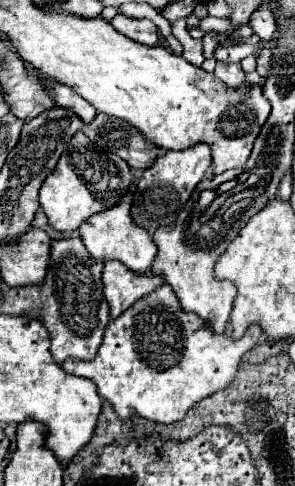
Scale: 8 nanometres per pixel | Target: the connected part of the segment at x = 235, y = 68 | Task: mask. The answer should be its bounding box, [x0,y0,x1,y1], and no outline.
[214,64,244,86]

